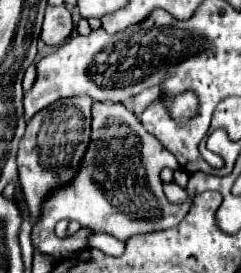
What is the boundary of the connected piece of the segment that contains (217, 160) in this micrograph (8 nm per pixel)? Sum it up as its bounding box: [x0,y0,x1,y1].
[199,139,223,167]

